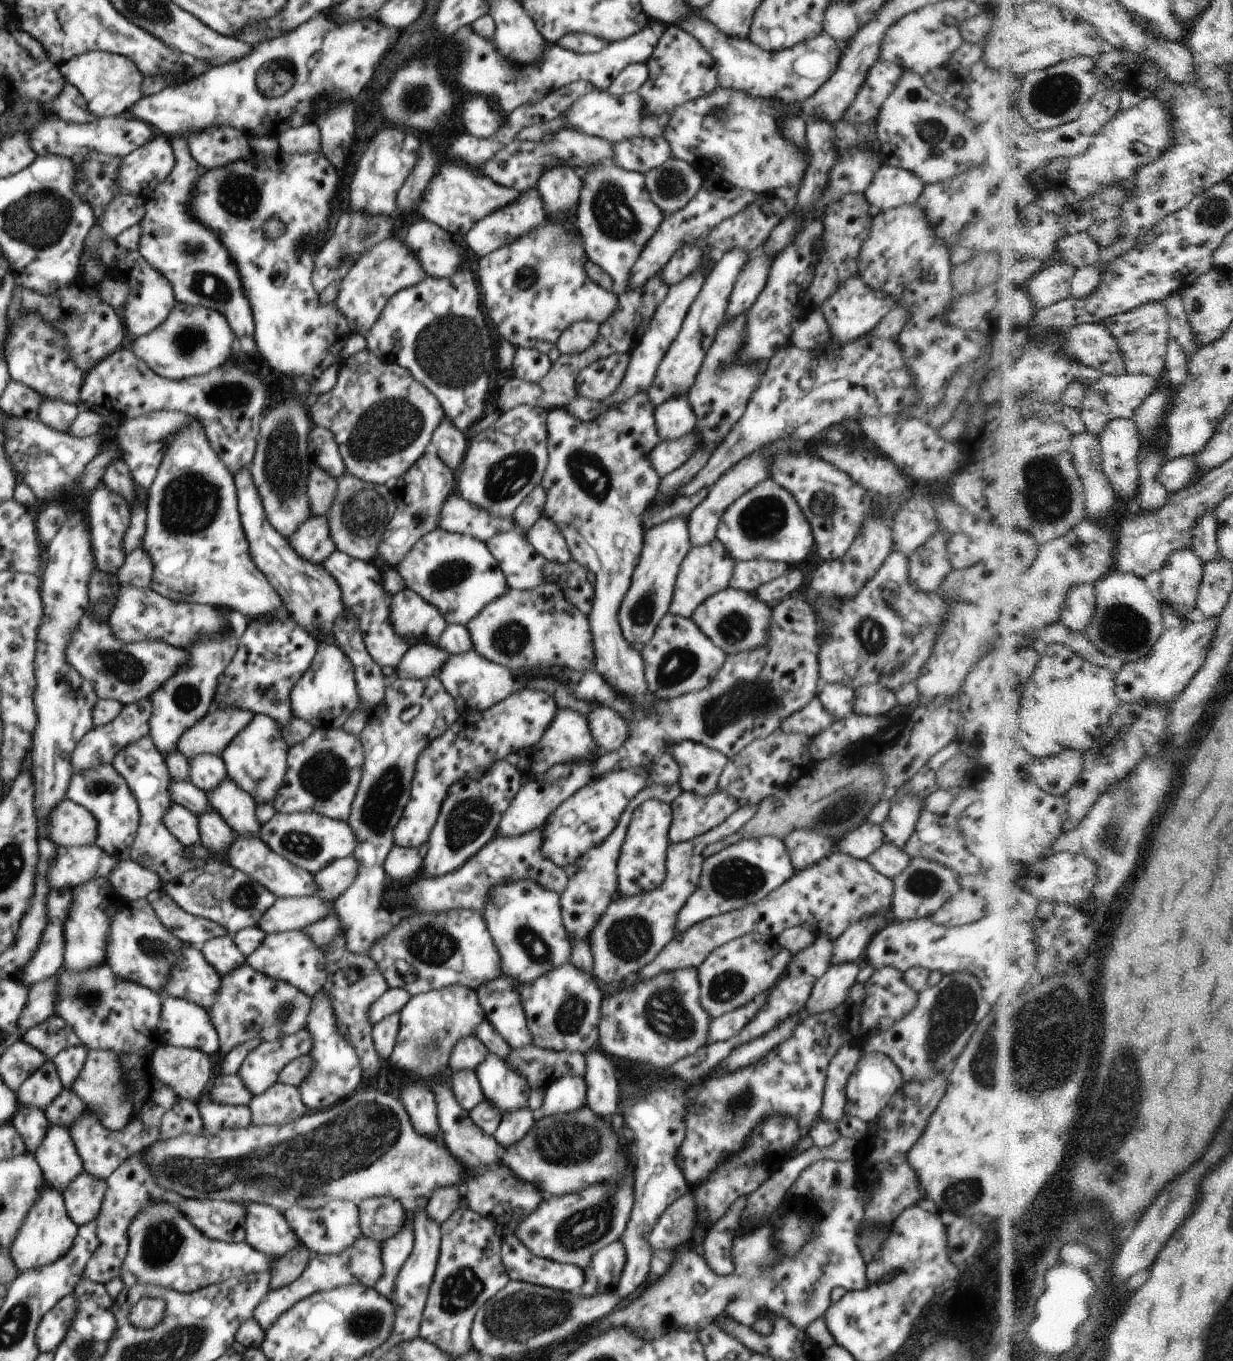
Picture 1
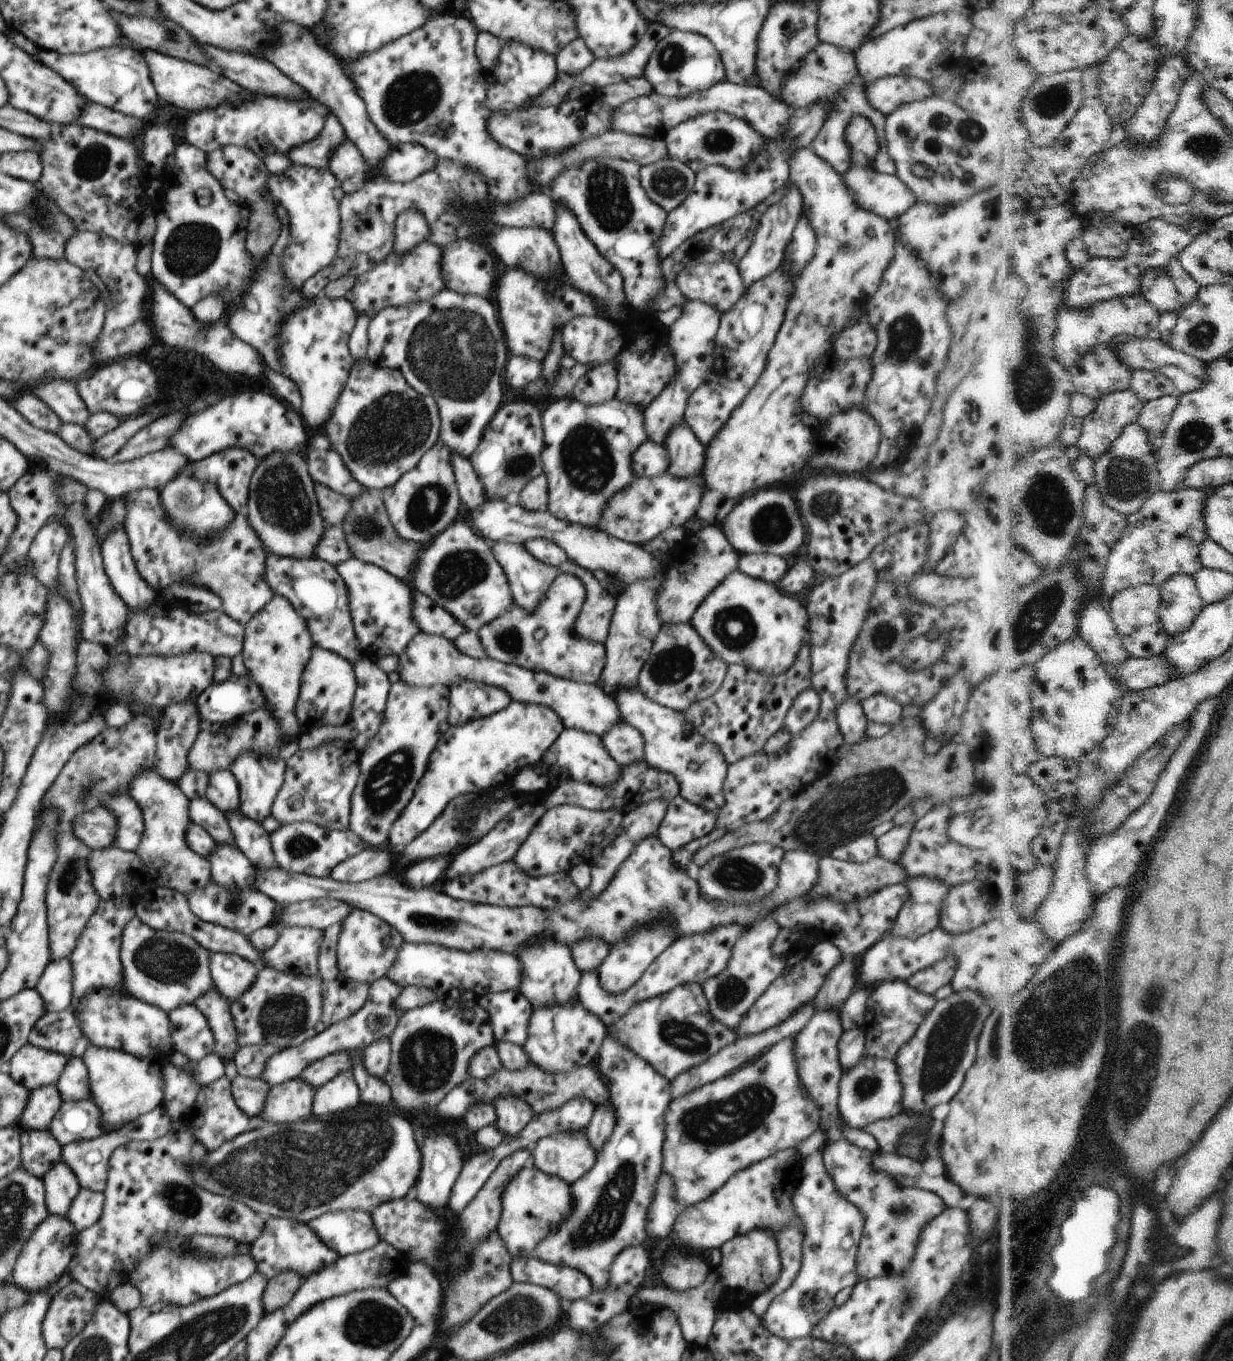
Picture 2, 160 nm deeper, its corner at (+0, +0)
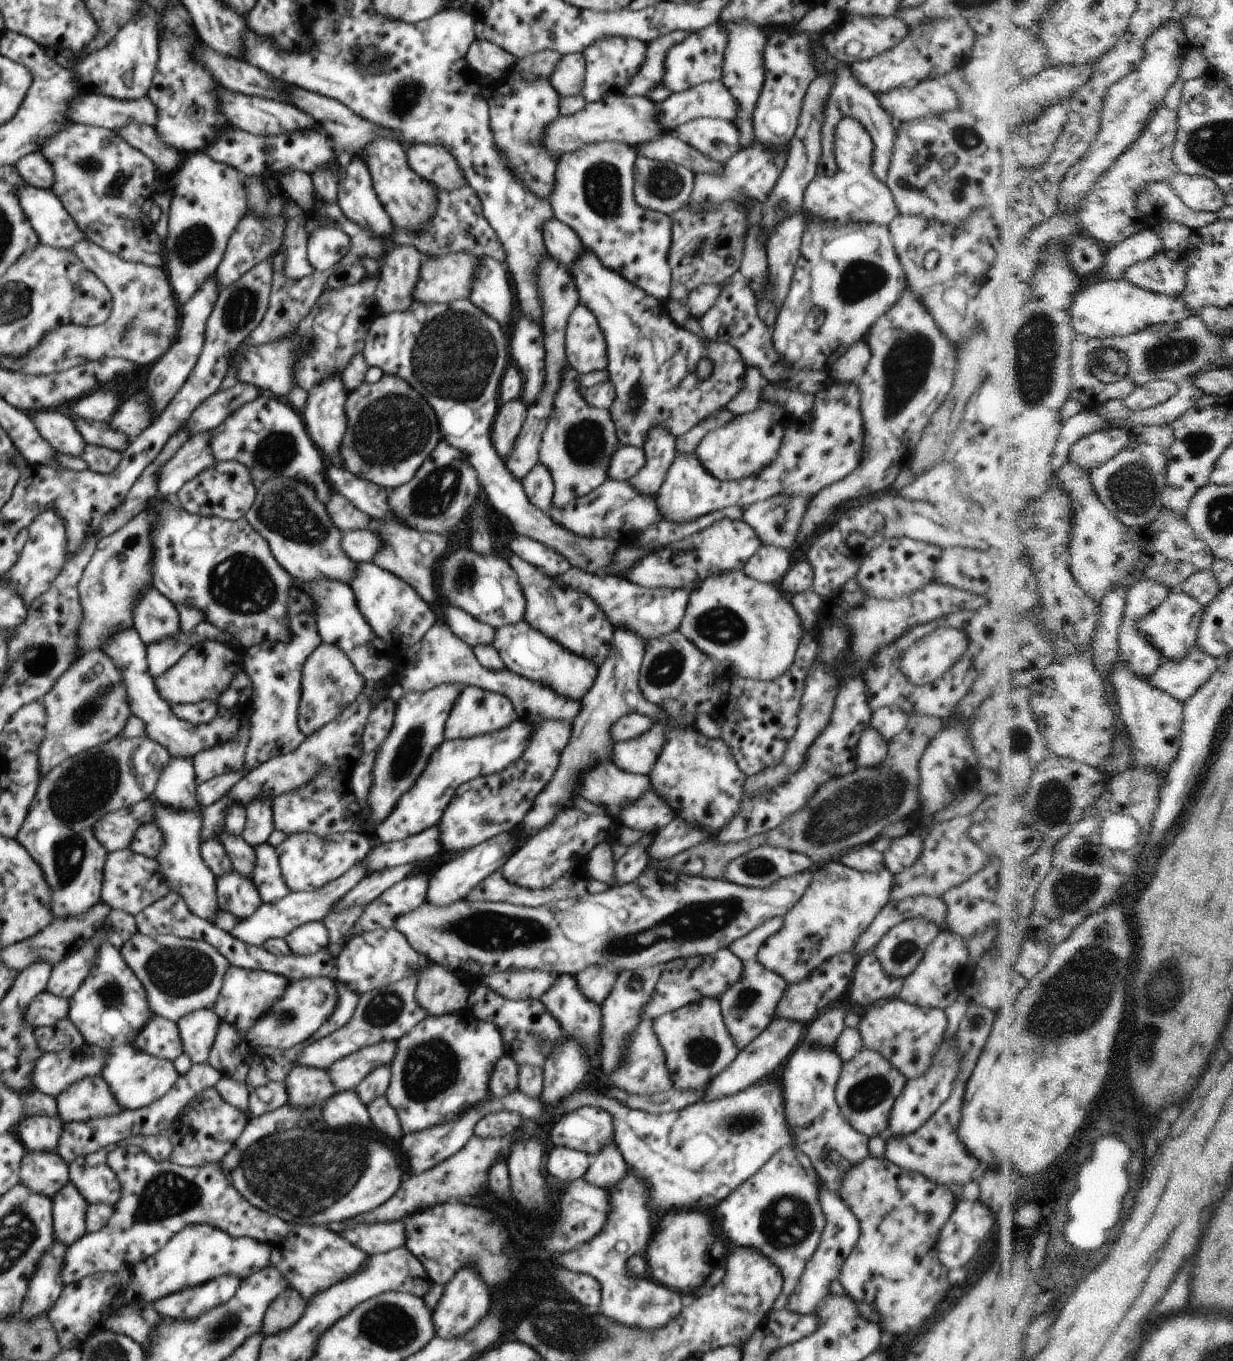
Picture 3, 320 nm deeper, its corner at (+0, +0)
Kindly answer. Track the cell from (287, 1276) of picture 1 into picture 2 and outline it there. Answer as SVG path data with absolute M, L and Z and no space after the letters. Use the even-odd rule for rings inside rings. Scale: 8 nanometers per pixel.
M282 1271L273 1279L268 1280L262 1297L265 1314L273 1313L286 1306L303 1281L304 1278L293 1271Z

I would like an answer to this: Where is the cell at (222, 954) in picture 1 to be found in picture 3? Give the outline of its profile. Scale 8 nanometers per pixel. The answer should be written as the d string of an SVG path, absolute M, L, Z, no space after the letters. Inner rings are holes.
M231 966L224 975L223 987L213 1006L213 1011L219 1019L232 1025L237 1033L246 1039L247 1032L279 1001L291 983L288 977L260 969L243 969Z

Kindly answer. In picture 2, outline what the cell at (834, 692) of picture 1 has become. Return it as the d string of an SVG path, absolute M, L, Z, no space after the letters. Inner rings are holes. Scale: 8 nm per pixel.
M850 697L837 709L837 721L844 740L849 745L858 745L868 738L866 729L868 720L863 706L858 700Z

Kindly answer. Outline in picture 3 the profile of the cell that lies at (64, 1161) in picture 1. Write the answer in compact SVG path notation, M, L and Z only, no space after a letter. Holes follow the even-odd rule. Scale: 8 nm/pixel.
M70 1182L52 1198L53 1229L58 1242L69 1247L87 1233L87 1200Z

